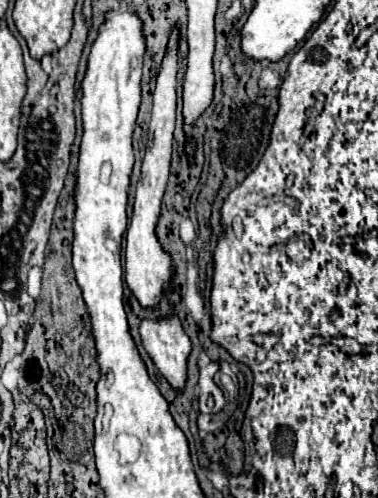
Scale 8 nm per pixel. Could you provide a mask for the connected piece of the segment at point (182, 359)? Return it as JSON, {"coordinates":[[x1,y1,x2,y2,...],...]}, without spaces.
{"coordinates":[[178,317,158,321,144,319,140,323,140,335,144,349,160,375,172,385,172,389,182,393,188,379,188,355,192,345]]}

